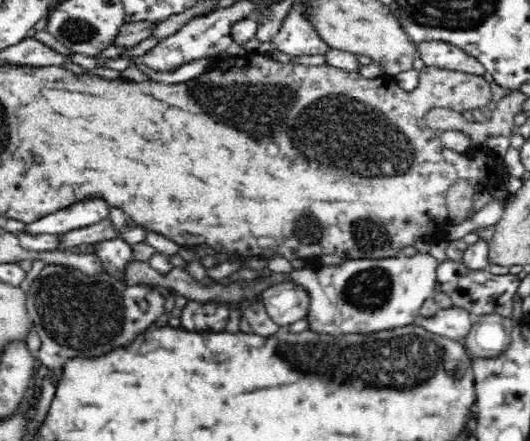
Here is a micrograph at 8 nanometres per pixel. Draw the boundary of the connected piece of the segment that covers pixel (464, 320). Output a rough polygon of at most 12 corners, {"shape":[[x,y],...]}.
{"shape":[[461,307],[418,317],[415,325],[459,340],[476,318]]}

